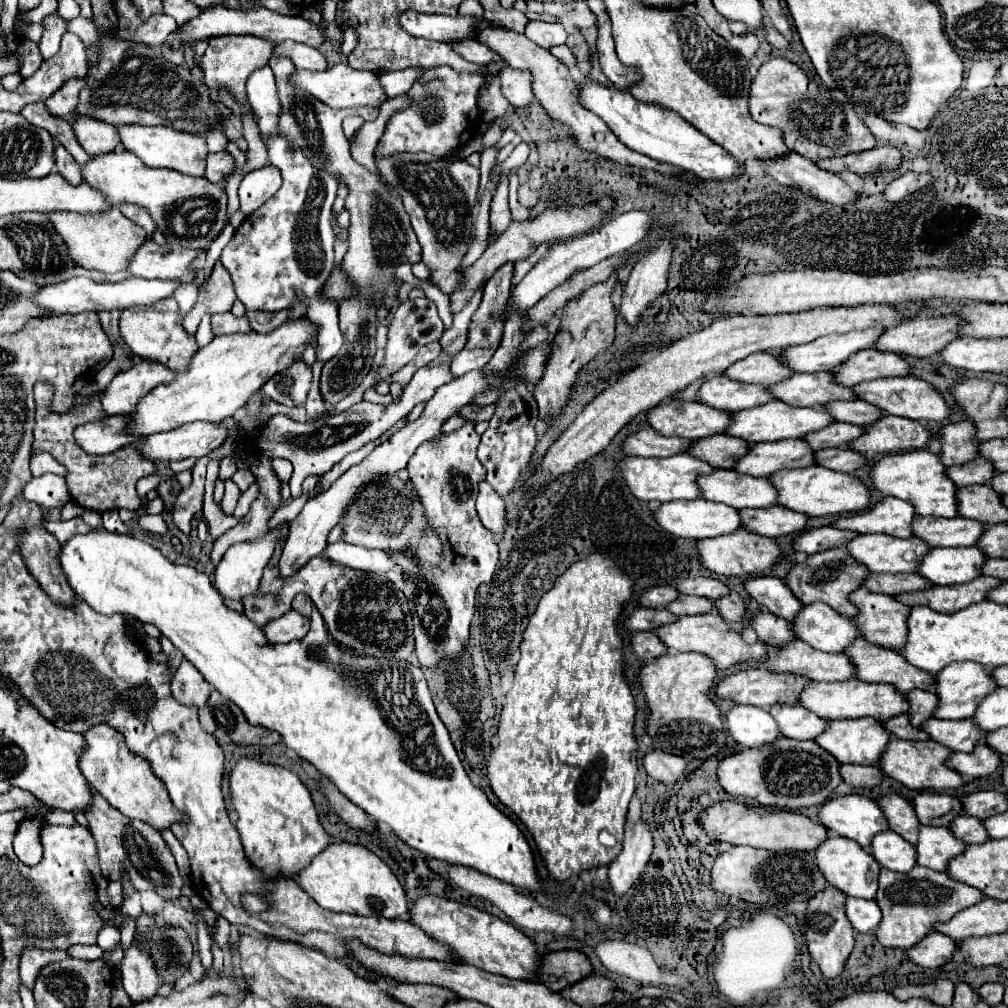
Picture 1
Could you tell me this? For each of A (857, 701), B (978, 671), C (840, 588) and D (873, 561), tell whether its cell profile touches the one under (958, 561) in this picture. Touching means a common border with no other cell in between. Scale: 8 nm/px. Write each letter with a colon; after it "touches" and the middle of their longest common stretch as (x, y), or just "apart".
A: apart
B: apart
C: apart
D: touches (920, 559)

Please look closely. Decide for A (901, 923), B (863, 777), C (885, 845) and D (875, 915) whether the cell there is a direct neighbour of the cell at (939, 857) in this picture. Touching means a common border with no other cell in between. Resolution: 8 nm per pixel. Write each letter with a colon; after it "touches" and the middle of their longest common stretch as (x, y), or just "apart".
A: touches (931, 868)
B: apart
C: touches (916, 854)
D: apart

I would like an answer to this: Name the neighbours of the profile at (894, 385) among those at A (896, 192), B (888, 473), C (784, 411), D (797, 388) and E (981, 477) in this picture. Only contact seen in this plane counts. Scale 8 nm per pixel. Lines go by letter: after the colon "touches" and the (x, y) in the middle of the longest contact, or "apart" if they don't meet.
A: apart
B: apart
C: apart
D: touches (855, 392)
E: apart

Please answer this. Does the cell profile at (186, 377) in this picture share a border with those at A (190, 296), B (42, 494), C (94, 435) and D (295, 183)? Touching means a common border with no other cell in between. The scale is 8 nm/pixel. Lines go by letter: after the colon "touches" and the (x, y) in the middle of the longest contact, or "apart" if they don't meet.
A: apart
B: apart
C: touches (128, 433)
D: touches (312, 322)

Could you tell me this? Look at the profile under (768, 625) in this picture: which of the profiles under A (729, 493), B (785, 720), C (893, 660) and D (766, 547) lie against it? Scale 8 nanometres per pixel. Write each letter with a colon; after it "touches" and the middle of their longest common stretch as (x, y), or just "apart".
A: apart
B: apart
C: apart
D: apart

